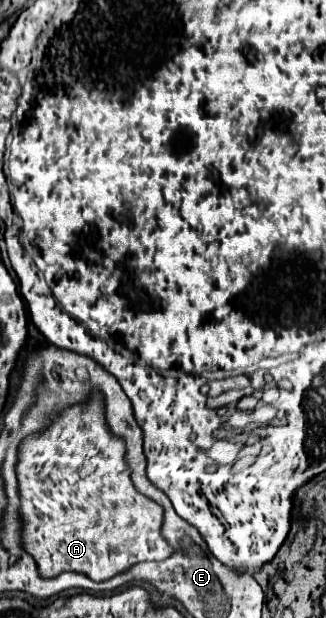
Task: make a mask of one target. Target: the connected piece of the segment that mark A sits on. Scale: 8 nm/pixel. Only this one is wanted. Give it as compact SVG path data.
M94 389L88 401L70 405L38 433L22 439L16 463L22 519L22 549L34 557L40 577L56 577L64 571L84 573L92 581L106 581L142 561L164 561L174 549L162 537L162 507L138 493L130 479L124 439L110 433L104 417L104 395Z

